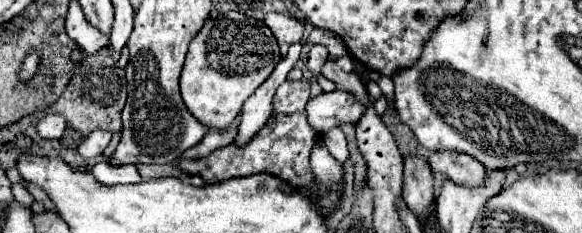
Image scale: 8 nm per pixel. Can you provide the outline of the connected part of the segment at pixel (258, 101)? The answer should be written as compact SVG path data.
M300 43L290 45L286 57L274 67L274 73L270 73L270 77L266 79L266 83L262 83L252 93L252 97L248 97L248 101L242 107L240 131L236 135L236 143L240 143L240 145L248 143L258 133L258 129L262 129L262 125L266 123L266 119L272 113L274 93L286 81L286 77L288 77L290 69L294 67L294 63L300 59L300 51L302 51Z

